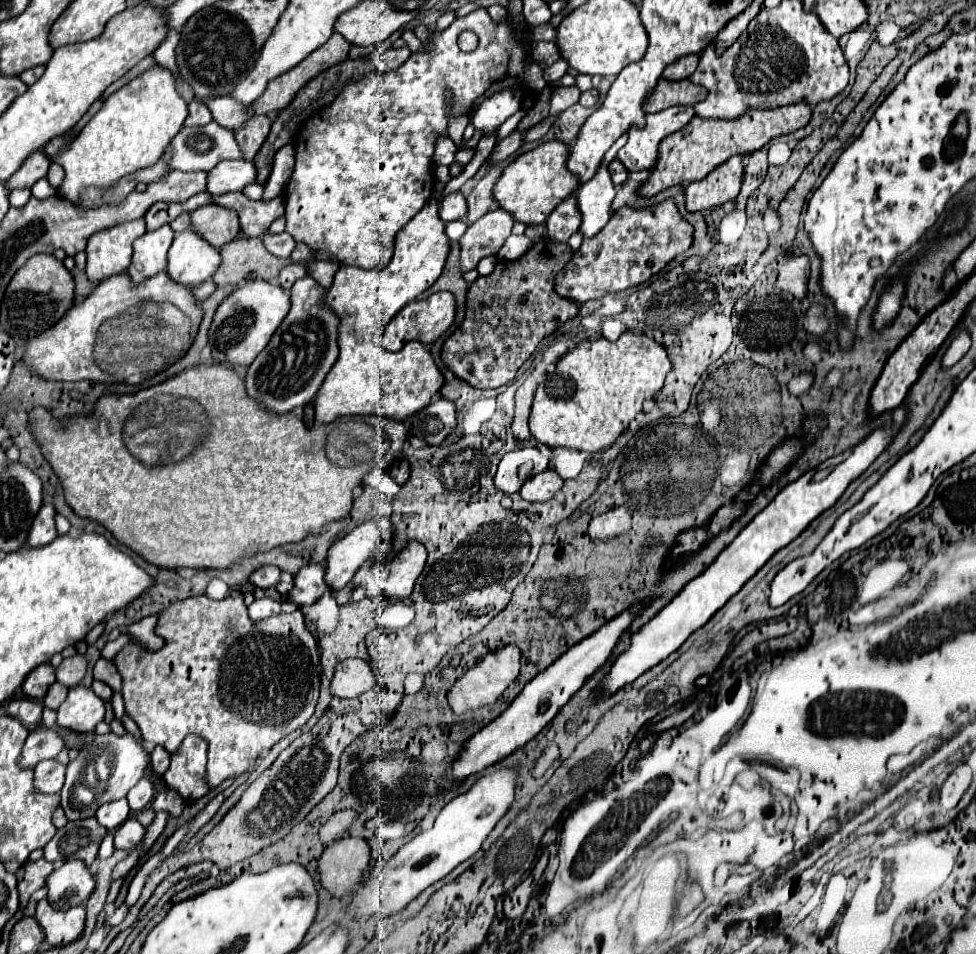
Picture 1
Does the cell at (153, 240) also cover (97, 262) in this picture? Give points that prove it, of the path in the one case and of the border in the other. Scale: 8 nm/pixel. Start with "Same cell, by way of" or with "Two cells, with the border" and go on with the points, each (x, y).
Two cells, with the border (125, 274), (126, 269), (128, 269), (131, 263), (133, 244), (147, 230)

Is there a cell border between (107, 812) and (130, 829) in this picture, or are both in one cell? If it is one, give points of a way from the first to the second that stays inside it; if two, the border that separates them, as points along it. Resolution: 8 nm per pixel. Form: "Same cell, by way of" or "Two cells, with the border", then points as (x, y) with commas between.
Two cells, with the border (113, 832), (129, 817)

